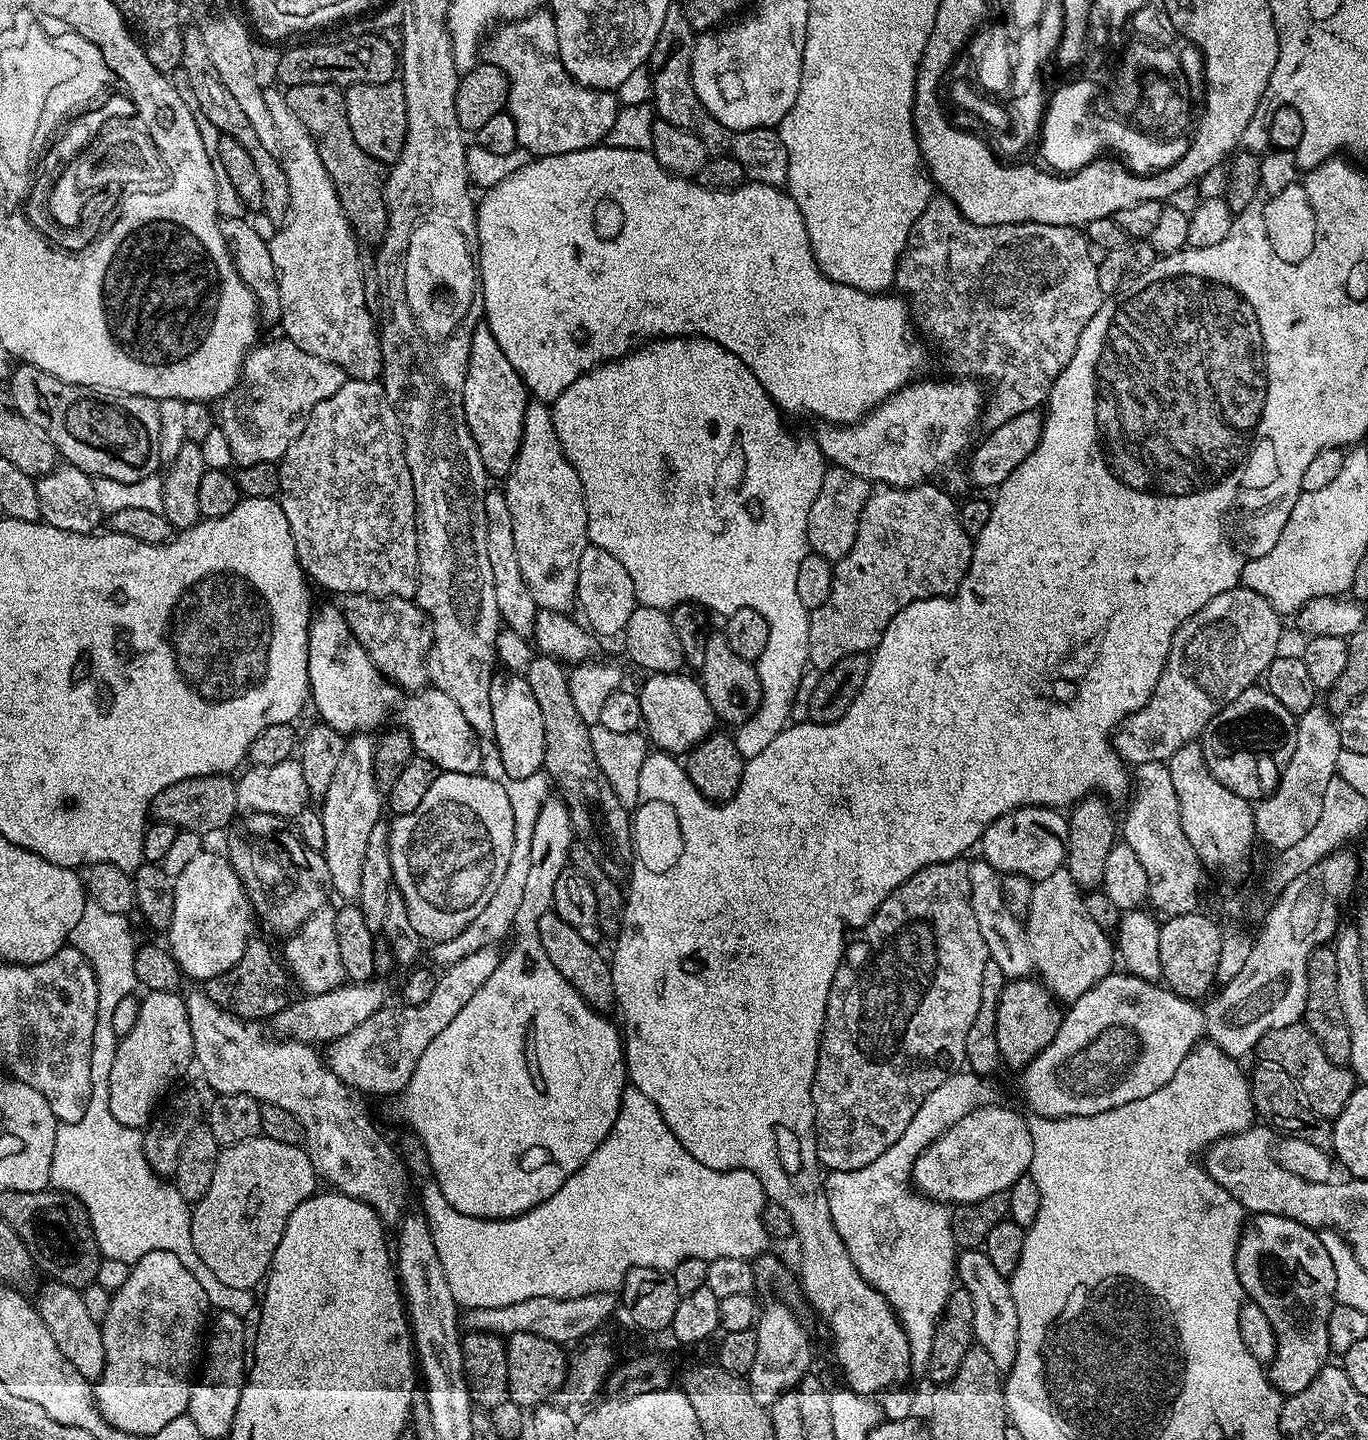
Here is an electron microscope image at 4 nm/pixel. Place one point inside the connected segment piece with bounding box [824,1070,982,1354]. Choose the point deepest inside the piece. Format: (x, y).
(901, 1241)

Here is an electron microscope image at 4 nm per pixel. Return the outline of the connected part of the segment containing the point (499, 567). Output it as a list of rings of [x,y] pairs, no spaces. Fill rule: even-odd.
[[[485,491],[486,506],[486,554],[490,561],[490,570],[494,573],[494,599],[498,602],[498,610],[503,627],[514,630],[514,634],[531,637],[535,630],[537,606],[534,594],[530,594],[530,586],[526,586],[526,578],[522,578],[522,569],[518,563],[518,553],[514,546],[514,522],[510,519],[510,506],[506,506],[503,491]]]

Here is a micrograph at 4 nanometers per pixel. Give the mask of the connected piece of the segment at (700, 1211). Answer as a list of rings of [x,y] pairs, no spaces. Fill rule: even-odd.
[[[631,1086],[625,1087],[622,1098],[620,1099],[620,1113],[606,1138],[586,1158],[586,1162],[546,1202],[526,1210],[521,1216],[506,1218],[505,1220],[483,1220],[470,1214],[462,1214],[442,1198],[442,1190],[434,1182],[428,1182],[428,1185],[420,1192],[420,1204],[423,1216],[428,1219],[428,1228],[434,1238],[434,1250],[438,1250],[438,1258],[442,1262],[442,1270],[446,1270],[446,1282],[450,1282],[450,1291],[454,1293],[457,1305],[461,1309],[469,1308],[501,1308],[502,1306],[514,1306],[514,1302],[526,1302],[526,1298],[582,1298],[595,1292],[615,1293],[624,1287],[626,1274],[632,1268],[653,1268],[659,1272],[671,1273],[673,1268],[678,1266],[686,1258],[702,1258],[703,1260],[713,1260],[714,1258],[742,1258],[751,1261],[757,1256],[765,1255],[769,1251],[770,1237],[766,1226],[764,1225],[764,1210],[766,1207],[766,1197],[762,1190],[762,1182],[754,1178],[752,1172],[747,1172],[739,1168],[729,1172],[719,1172],[710,1170],[710,1166],[702,1166],[698,1158],[694,1158],[674,1138],[674,1134],[666,1126],[658,1106],[642,1094],[642,1090]]]

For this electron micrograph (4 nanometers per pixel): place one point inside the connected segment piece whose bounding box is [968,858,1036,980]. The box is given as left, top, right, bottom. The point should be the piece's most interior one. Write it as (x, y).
(1007, 942)

